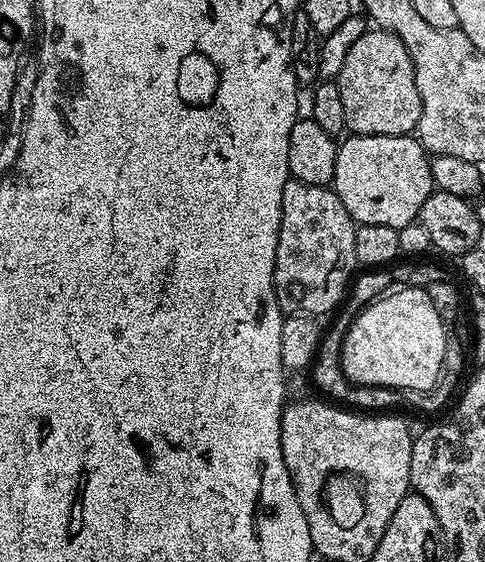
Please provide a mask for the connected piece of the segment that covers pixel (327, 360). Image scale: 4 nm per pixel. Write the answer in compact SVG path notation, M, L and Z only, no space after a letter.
M385 266L372 270L365 270L362 271L362 276L360 273L360 275L352 281L351 287L348 289L347 295L343 303L340 305L339 311L332 317L332 319L334 318L333 325L331 325L330 328L327 328L327 331L320 339L317 354L311 365L313 384L322 392L318 393L320 393L322 397L328 398L330 401L340 402L342 405L348 406L353 410L394 409L391 408L395 404L393 400L395 394L392 389L372 388L366 384L354 384L353 381L346 378L345 371L341 365L341 347L345 341L346 327L350 321L352 321L353 317L358 316L368 304L372 304L373 301L377 299L373 294L373 288L381 288L384 293L390 291L390 287L385 284L385 274L388 270L389 268Z

